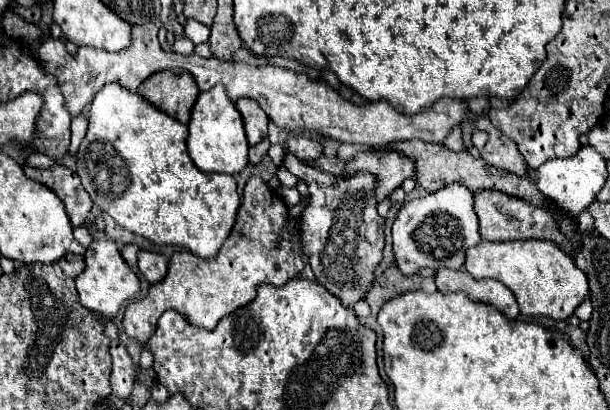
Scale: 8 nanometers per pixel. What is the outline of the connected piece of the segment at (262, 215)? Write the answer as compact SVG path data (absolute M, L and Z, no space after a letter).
M253 176L245 184L237 222L219 254L211 260L201 260L191 252L173 254L167 276L149 288L145 300L133 300L127 306L123 314L125 334L141 346L147 346L147 340L155 332L157 320L165 310L183 314L193 326L213 330L221 318L255 298L257 284L283 286L297 278L303 270L303 258L297 244L291 244L291 232L297 232L297 222L287 220L287 208L281 194Z

